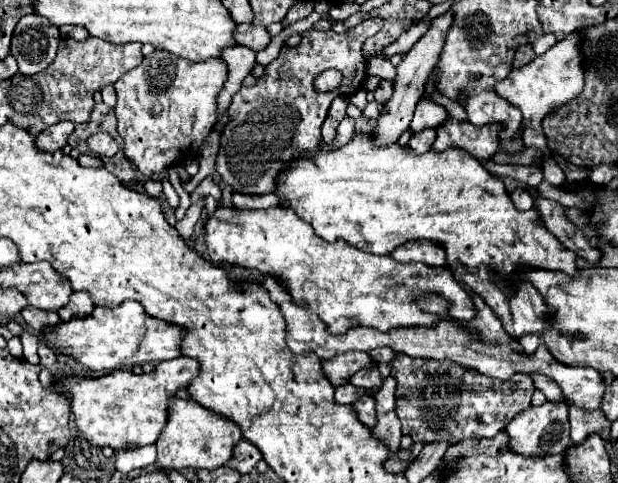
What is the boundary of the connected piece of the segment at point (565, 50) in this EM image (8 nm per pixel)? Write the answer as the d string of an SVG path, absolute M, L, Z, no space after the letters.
M579 31L571 33L569 37L557 41L547 53L535 57L529 65L513 69L511 75L507 75L507 79L499 81L495 87L499 95L503 95L511 105L519 107L523 113L523 125L525 125L523 145L543 151L545 157L549 157L549 147L545 133L541 129L541 119L547 115L547 111L551 111L551 107L559 107L561 103L575 99L583 91L585 69L583 69L581 45L583 35L579 35Z

